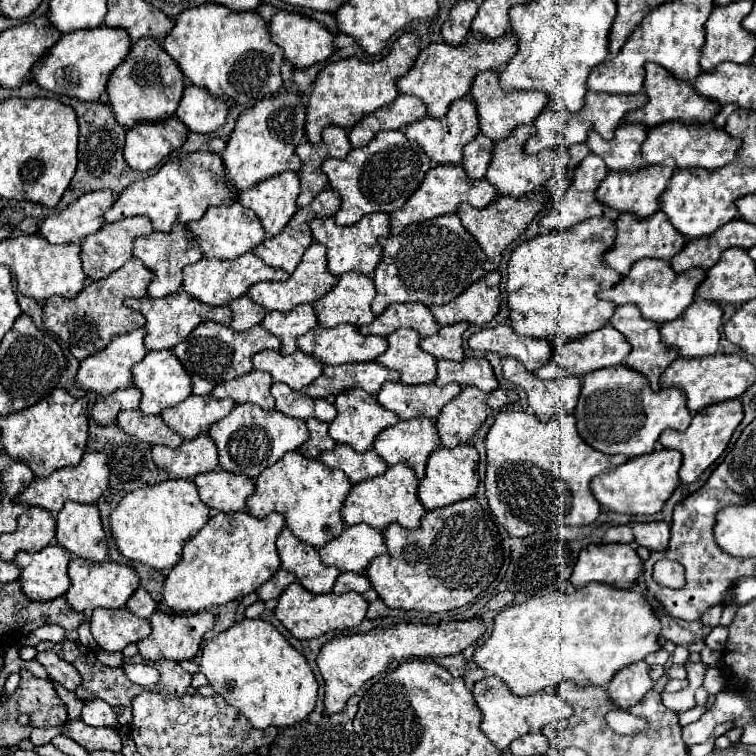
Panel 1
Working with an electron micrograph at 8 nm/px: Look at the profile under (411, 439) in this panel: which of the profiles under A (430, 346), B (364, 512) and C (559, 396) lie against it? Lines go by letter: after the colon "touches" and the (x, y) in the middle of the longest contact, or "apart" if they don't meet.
A: apart
B: touches (408, 466)
C: apart

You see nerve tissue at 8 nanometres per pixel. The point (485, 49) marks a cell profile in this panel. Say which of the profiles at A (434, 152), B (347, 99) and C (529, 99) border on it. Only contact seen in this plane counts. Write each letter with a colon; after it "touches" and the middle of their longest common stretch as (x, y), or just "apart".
A: touches (448, 108)
B: touches (405, 72)
C: touches (473, 80)

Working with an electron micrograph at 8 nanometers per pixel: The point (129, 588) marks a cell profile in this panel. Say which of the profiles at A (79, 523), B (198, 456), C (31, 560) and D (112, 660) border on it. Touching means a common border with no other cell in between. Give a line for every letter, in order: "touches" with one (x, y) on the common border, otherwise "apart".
A: touches (89, 560)
B: apart
C: touches (68, 576)
D: apart

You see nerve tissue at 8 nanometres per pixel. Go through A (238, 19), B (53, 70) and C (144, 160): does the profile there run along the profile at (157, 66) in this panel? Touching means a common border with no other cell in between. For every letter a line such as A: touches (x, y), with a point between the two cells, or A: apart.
A: touches (174, 60)
B: touches (116, 68)
C: touches (150, 121)

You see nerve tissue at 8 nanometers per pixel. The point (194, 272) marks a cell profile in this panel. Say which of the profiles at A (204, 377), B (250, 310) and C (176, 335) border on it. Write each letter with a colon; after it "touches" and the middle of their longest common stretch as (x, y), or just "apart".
A: apart
B: touches (236, 298)
C: touches (200, 300)

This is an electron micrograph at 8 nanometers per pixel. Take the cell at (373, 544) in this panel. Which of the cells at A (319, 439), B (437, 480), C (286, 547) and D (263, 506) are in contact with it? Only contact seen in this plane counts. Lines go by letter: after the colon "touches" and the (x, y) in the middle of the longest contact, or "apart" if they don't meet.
A: apart
B: apart
C: touches (324, 563)
D: touches (331, 539)

